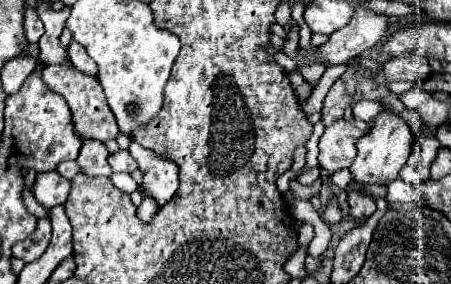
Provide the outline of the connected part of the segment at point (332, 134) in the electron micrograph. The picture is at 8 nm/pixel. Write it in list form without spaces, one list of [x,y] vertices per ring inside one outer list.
[[[339,118],[331,126],[325,128],[319,140],[319,168],[327,172],[335,172],[341,168],[349,168],[357,154],[357,140],[365,136],[373,126],[373,120],[345,120]]]

